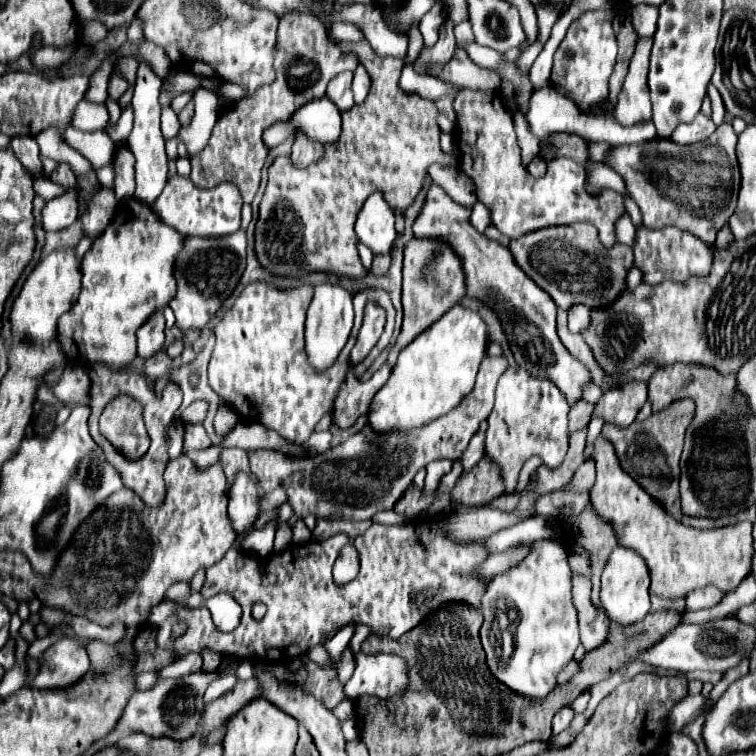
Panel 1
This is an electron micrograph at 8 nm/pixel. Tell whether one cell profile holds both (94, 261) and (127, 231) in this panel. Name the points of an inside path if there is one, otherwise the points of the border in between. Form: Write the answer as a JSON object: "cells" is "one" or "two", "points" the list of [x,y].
{"cells":"one","points":[[117,258]]}

